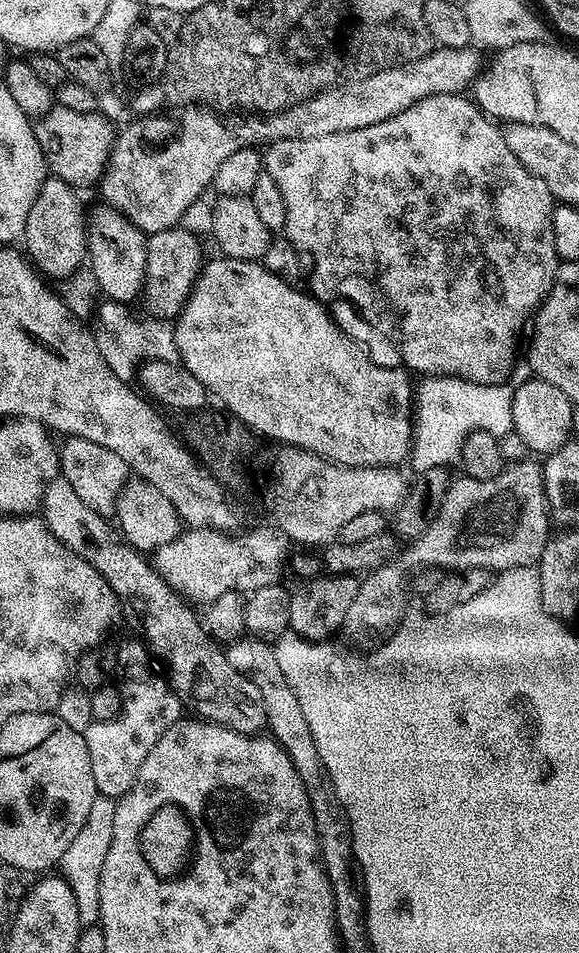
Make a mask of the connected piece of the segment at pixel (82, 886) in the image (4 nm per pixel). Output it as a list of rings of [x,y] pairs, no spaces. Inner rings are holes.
[[[97,795],[90,805],[90,815],[82,822],[82,830],[74,837],[74,842],[62,854],[58,865],[59,875],[74,890],[74,902],[78,902],[78,918],[81,925],[99,925],[100,923],[100,879],[102,878],[102,862],[106,862],[106,854],[110,850],[110,838],[114,838],[114,814],[117,801],[110,796]]]

